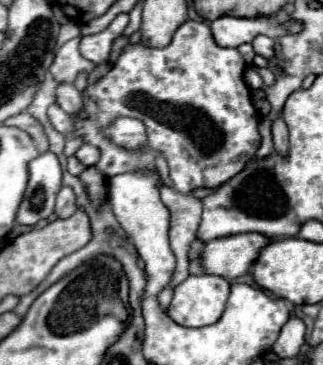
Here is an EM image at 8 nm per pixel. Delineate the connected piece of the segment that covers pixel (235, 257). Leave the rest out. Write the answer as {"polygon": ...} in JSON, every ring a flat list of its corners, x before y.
{"polygon":[[235,234,205,242,197,258,201,260,205,274,217,274,233,280,249,272,259,250,267,244,269,238,263,234]]}

